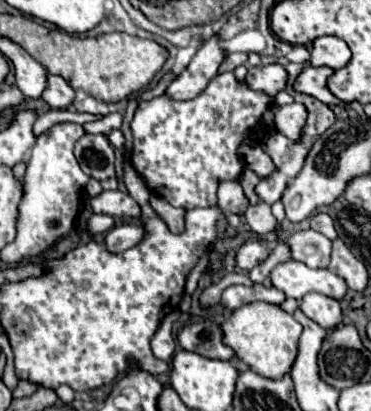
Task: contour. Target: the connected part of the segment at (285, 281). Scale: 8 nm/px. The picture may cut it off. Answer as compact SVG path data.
M287 260L277 264L271 270L269 278L275 288L283 290L287 298L295 298L295 300L301 300L309 292L319 292L339 300L345 296L347 290L345 280L339 278L337 274L329 272L327 268L313 270L297 260Z

